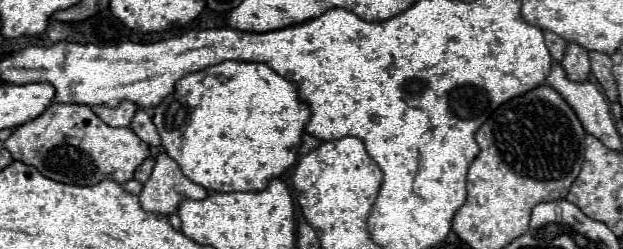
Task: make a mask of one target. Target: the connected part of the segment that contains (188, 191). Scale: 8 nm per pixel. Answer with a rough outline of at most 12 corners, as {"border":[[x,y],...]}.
{"border":[[159,154],[139,194],[141,208],[175,214],[183,200],[205,200],[167,154]]}

